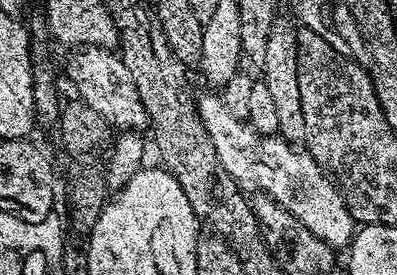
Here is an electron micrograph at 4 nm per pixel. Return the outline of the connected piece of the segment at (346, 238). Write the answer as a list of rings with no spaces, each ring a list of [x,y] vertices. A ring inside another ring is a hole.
[[[220,96],[201,97],[197,109],[214,144],[217,163],[224,176],[226,173],[235,184],[245,189],[258,189],[296,224],[332,245],[334,250],[341,251],[348,246],[355,232],[353,216],[337,182],[319,167],[310,153],[298,151],[279,135],[264,137],[256,133],[251,124],[230,116]]]

